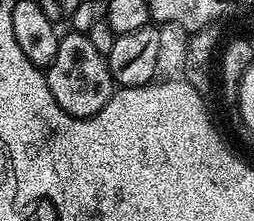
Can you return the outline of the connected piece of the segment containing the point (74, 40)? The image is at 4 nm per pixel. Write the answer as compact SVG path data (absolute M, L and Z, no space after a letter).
M68 31L61 36L58 55L47 65L46 76L50 95L54 95L58 107L75 117L92 117L114 96L114 82L106 57L90 43L87 33Z

